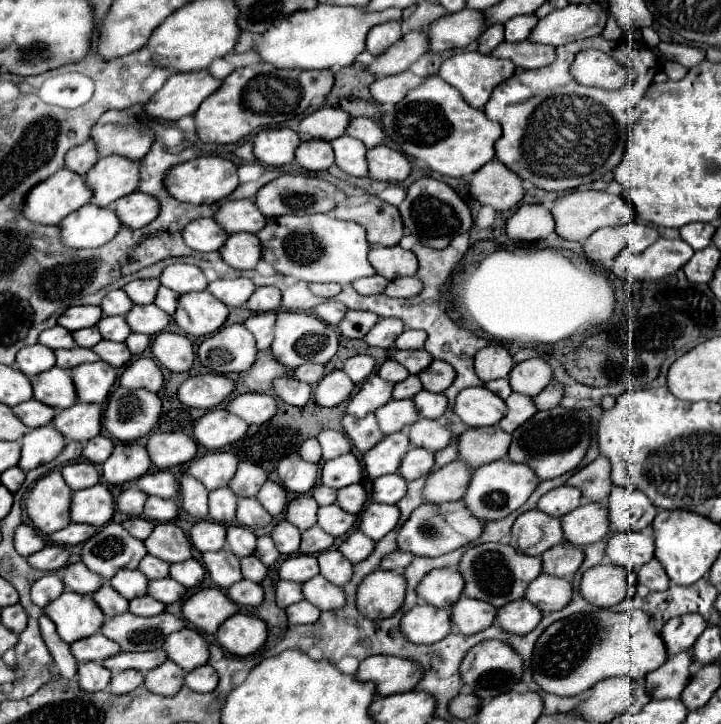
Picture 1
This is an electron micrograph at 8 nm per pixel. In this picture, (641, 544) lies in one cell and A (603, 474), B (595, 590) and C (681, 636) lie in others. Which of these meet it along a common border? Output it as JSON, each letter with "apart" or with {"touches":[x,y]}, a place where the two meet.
{"A":"apart","B":{"touches":[621,565]},"C":"apart"}

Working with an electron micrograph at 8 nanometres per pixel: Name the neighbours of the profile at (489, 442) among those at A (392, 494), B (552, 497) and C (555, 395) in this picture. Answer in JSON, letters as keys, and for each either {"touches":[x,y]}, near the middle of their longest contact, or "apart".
{"A":"apart","B":"apart","C":"apart"}

